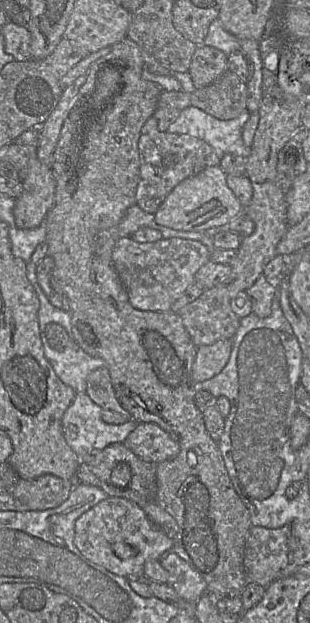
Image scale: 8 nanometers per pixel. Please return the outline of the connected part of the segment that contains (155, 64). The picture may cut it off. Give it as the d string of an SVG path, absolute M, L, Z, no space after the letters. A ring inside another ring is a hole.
M125 38L119 43L113 45L109 53L100 57L91 64L86 73L86 82L80 88L75 104L64 121L52 162L52 172L56 180L55 199L54 204L45 219L47 230L45 242L48 246L47 255L51 256L54 260L51 286L58 294L64 296L68 300L74 341L88 355L105 361L110 372L111 383L115 396L121 406L129 412L131 419L137 423L155 423L163 430L174 436L179 442L179 454L171 460L158 463L156 466L157 494L155 502L162 509L168 512L175 519L178 525L176 536L173 539L172 551L177 553L205 579L207 582L206 594L209 594L215 600L227 597L237 597L241 595L248 583L244 568L244 551L248 532L252 526L251 516L248 508L242 502L232 484L219 446L208 433L202 411L197 408L194 401L196 392L193 388L195 382L192 378L192 366L195 360L197 347L193 343L178 313L172 312L171 310L153 312L135 309L129 301L128 293L113 267L112 261L104 261L96 255L96 238L98 234L103 230L118 226L127 210L136 204L136 191L140 180L138 141L142 127L150 117L154 116L159 97L163 92L157 83L142 78L144 68L147 68L148 71L153 74L173 74L173 72L158 62L152 55L147 53L139 45L128 38Z

